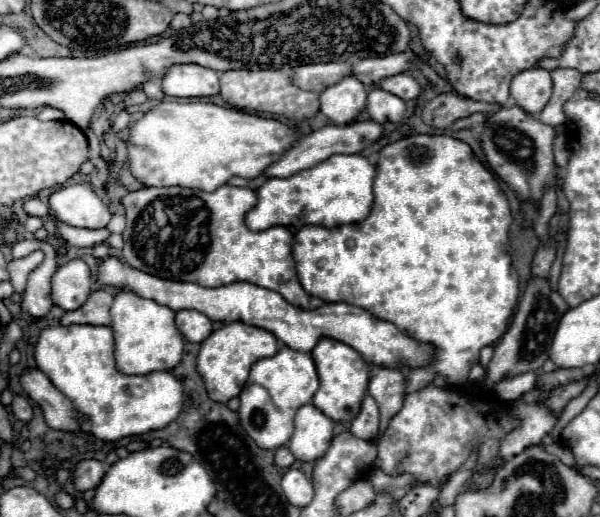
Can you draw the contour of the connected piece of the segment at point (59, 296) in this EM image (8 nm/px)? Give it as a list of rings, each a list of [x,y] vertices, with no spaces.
[[[72,259],[58,267],[52,277],[52,301],[64,311],[82,307],[90,295],[92,277],[82,259]]]

